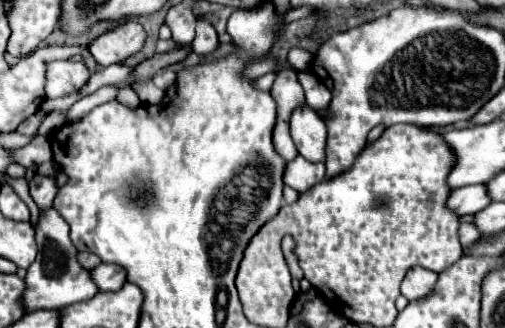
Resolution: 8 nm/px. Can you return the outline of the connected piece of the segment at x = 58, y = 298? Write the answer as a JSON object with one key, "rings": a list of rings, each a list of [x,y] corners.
{"rings":[[[48,209],[46,213],[40,215],[38,227],[36,227],[36,243],[38,243],[38,257],[28,267],[28,273],[24,279],[26,289],[20,297],[22,309],[26,311],[60,309],[60,307],[68,307],[68,305],[92,299],[98,293],[98,287],[92,283],[90,273],[82,269],[76,261],[78,251],[74,249],[68,237],[68,225],[54,209]]]}

